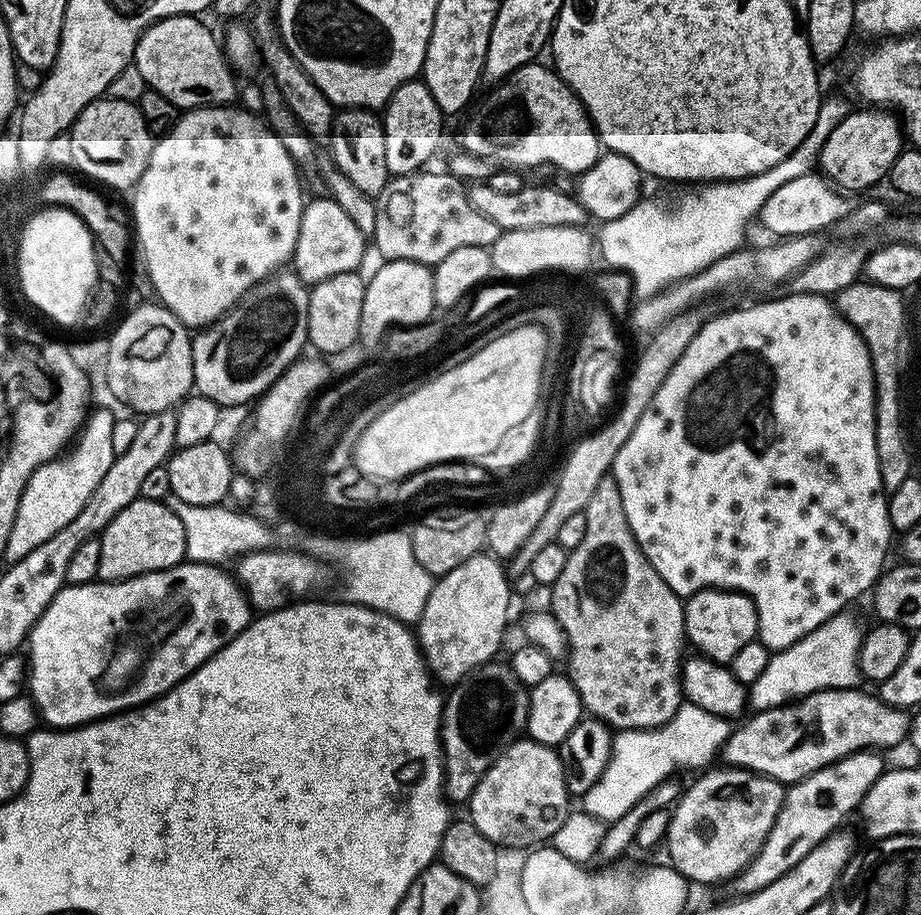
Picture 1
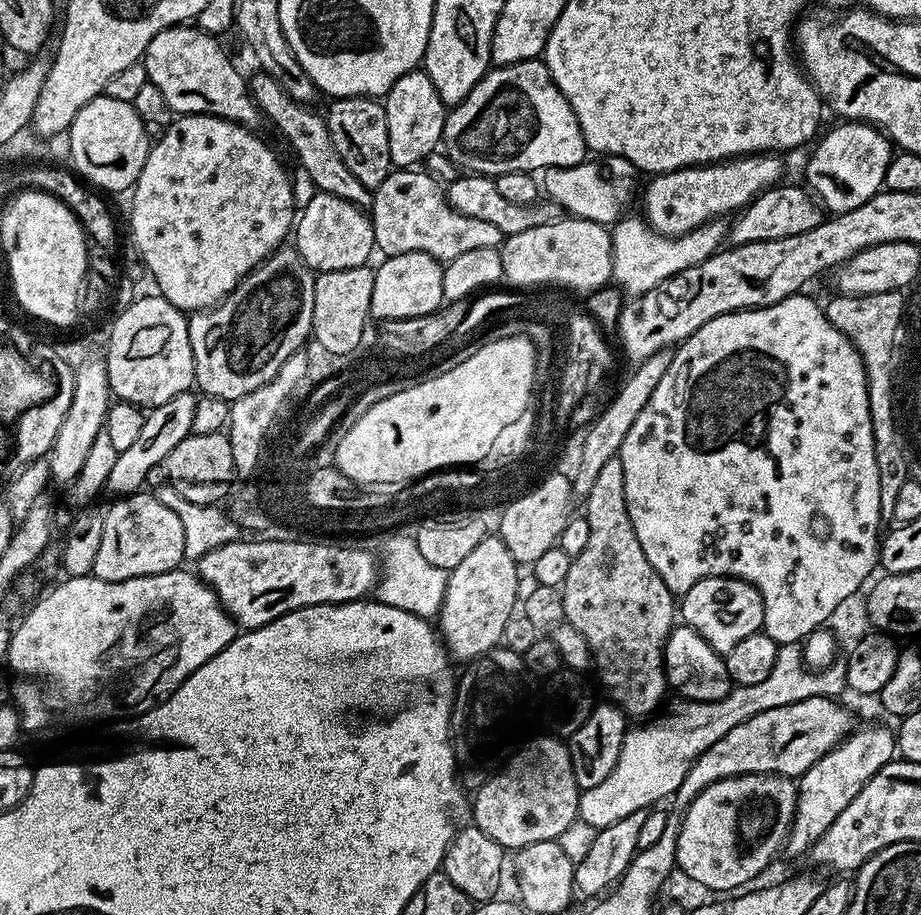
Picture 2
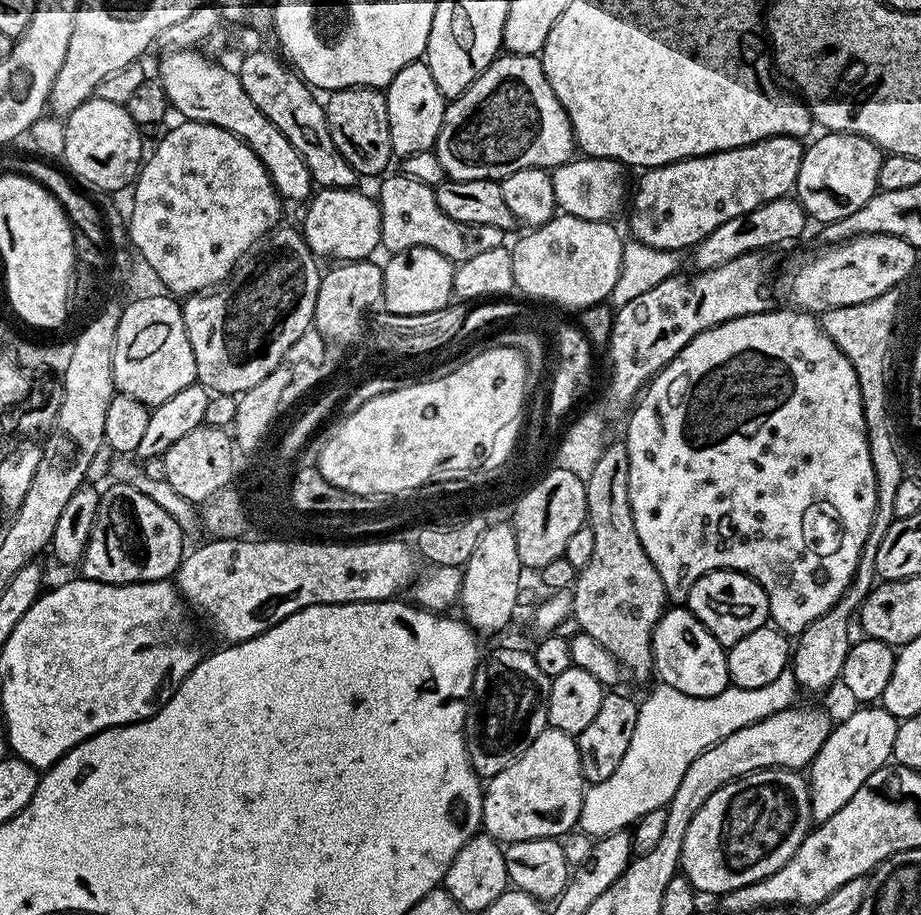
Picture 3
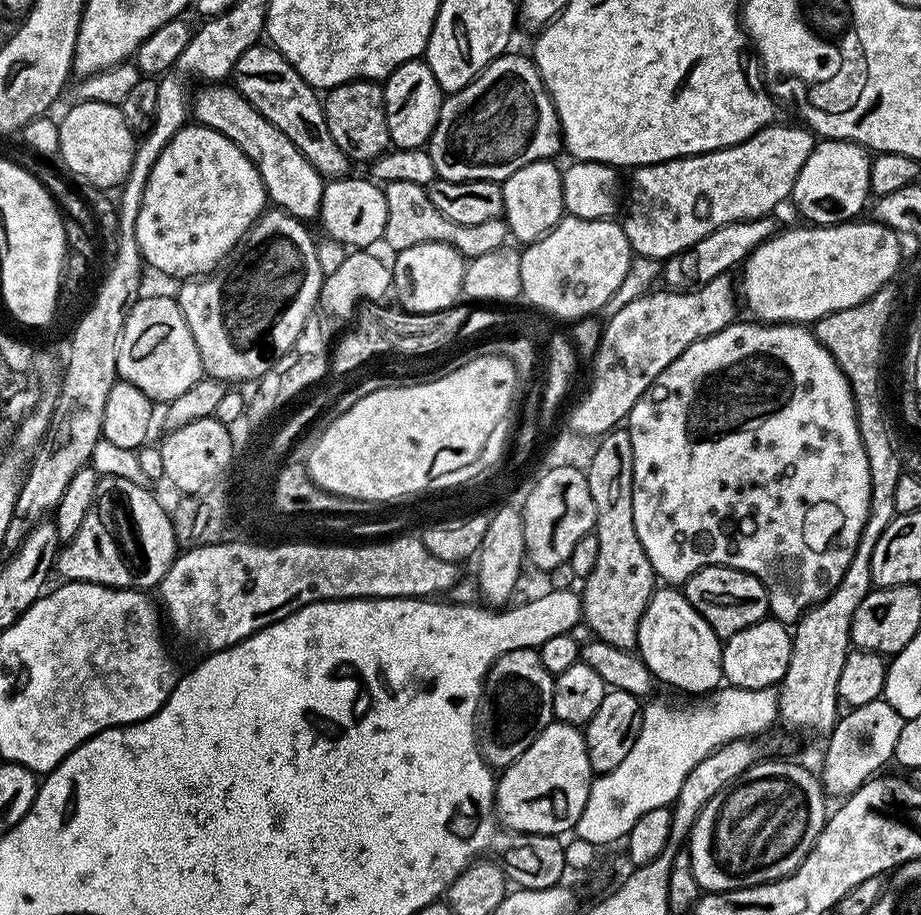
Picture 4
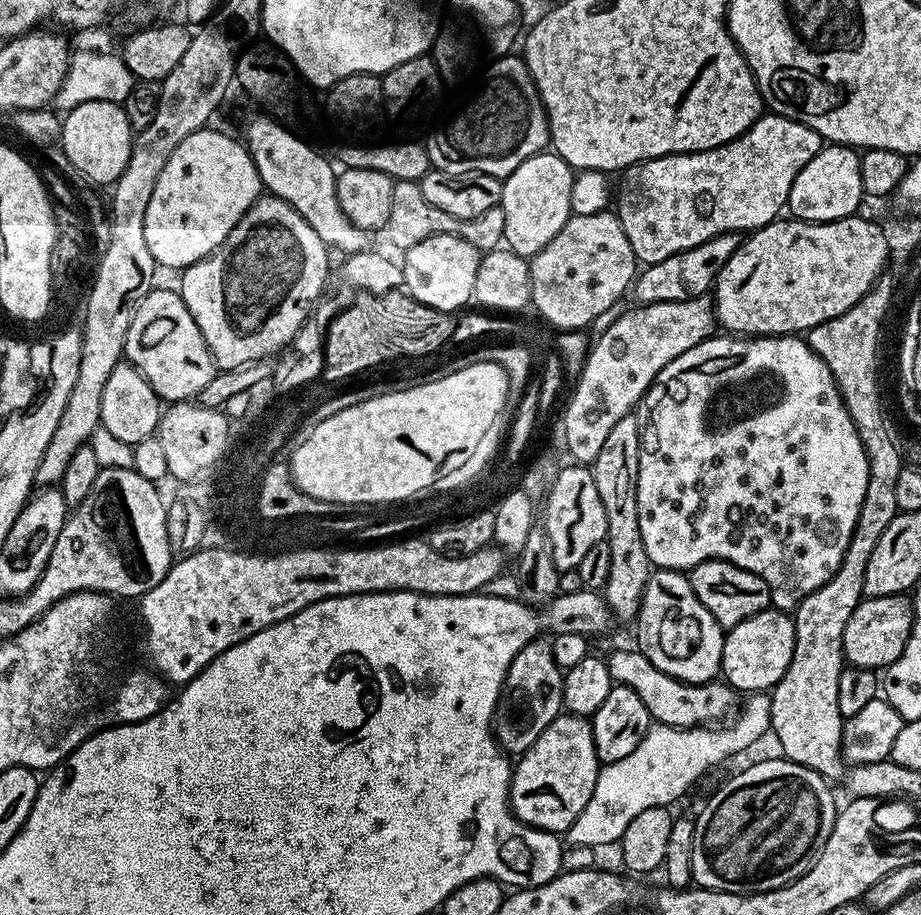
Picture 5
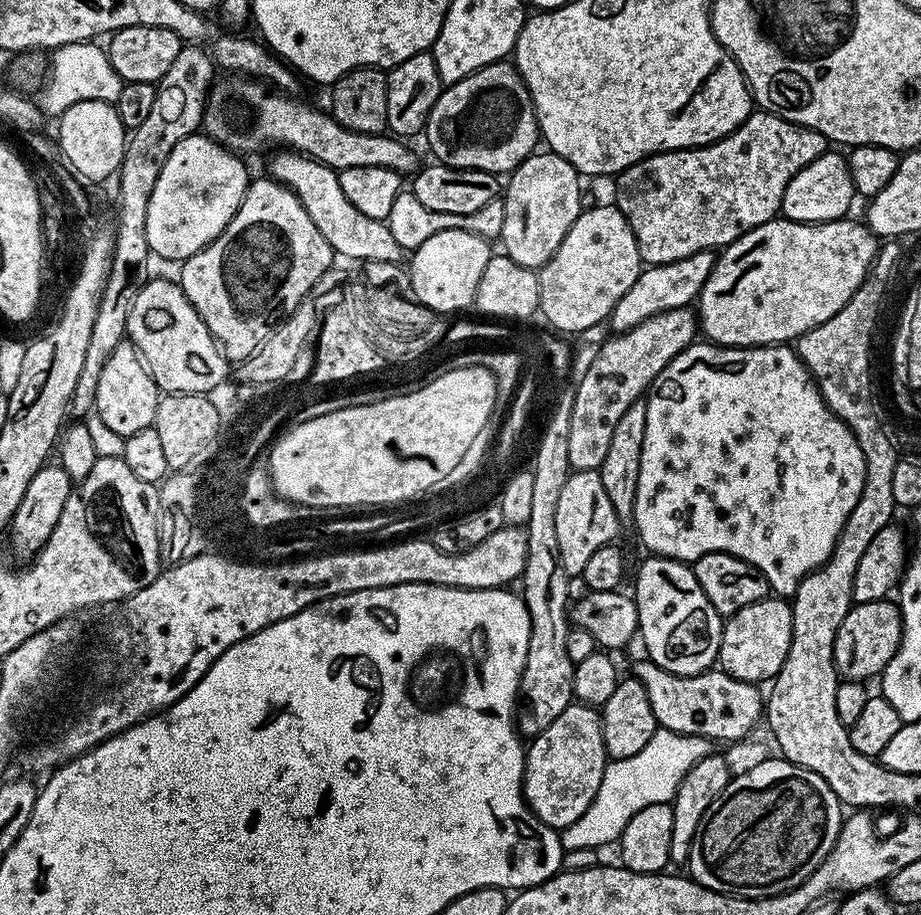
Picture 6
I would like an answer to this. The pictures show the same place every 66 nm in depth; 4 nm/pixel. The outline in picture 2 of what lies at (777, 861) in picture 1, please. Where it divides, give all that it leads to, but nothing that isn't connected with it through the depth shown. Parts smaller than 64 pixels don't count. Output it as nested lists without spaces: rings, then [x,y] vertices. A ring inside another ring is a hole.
[[[864,728],[861,732],[855,732],[841,740],[838,747],[818,758],[818,762],[814,762],[814,766],[810,766],[810,770],[799,777],[796,817],[792,819],[792,829],[788,831],[787,851],[807,853],[818,837],[831,826],[834,818],[838,818],[838,814],[842,814],[842,810],[850,806],[858,790],[862,790],[862,786],[866,786],[866,782],[870,782],[870,778],[874,778],[874,774],[878,774],[878,770],[882,770],[882,766],[886,766],[897,755],[898,740],[893,729],[891,732],[888,728]]]

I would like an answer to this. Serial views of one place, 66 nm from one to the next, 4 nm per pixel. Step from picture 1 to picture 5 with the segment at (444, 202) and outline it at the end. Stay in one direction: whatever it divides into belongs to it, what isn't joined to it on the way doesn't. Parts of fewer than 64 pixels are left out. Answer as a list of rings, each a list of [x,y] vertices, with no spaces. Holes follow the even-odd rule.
[[[395,181],[390,198],[390,218],[386,225],[388,240],[399,250],[407,250],[410,246],[418,246],[426,238],[434,234],[454,234],[470,246],[474,246],[482,254],[493,252],[504,244],[506,230],[506,214],[498,206],[486,210],[486,214],[478,214],[478,218],[454,218],[454,214],[446,214],[446,210],[438,210],[438,206],[430,206],[426,198],[422,198],[419,183],[414,181]]]

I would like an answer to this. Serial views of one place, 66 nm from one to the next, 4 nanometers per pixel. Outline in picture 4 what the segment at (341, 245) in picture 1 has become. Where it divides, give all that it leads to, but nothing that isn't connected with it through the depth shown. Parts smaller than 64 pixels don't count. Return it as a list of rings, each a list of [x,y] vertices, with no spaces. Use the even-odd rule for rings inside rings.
[[[355,174],[329,179],[324,185],[318,224],[324,227],[324,232],[330,239],[337,240],[340,244],[349,244],[349,249],[368,250],[374,246],[371,244],[377,243],[379,245],[384,239],[384,231],[386,230],[386,198],[383,187],[368,178],[359,180]]]

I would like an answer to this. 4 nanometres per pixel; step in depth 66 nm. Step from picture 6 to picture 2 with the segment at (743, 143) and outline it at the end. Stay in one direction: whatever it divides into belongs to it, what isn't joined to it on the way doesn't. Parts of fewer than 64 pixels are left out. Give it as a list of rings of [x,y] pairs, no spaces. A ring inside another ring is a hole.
[[[753,154],[721,160],[714,164],[701,164],[679,168],[673,172],[653,175],[644,192],[643,219],[660,236],[681,236],[709,222],[719,221],[727,212],[739,213],[748,207],[760,193],[781,183],[780,175],[786,164],[776,154]]]

